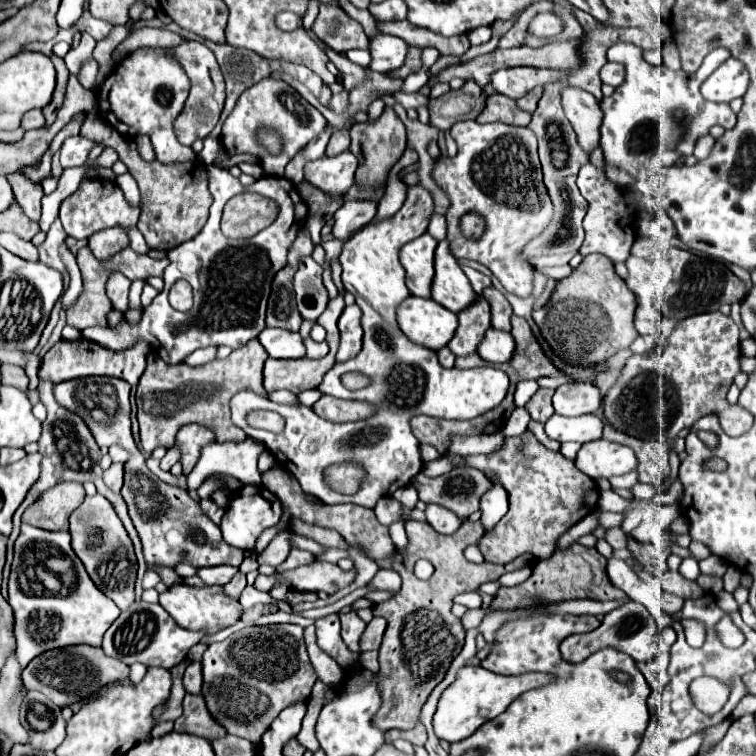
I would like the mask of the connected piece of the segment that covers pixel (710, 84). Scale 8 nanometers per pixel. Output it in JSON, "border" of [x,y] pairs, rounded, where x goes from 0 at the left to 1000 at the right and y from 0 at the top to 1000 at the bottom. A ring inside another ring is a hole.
{"border":[[[964,75],[951,91],[946,91],[933,110],[927,112],[927,123],[935,134],[970,134],[975,128],[983,128],[991,112],[991,97],[988,89],[972,78]]]}

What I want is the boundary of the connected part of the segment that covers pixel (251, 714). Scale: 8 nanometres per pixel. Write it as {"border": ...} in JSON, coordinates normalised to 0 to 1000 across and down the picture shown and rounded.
{"border":[[[351,827],[324,829],[292,851],[279,851],[269,864],[269,922],[276,943],[300,964],[300,970],[343,983],[361,951],[382,933],[401,930],[419,901],[409,874],[401,829]]]}

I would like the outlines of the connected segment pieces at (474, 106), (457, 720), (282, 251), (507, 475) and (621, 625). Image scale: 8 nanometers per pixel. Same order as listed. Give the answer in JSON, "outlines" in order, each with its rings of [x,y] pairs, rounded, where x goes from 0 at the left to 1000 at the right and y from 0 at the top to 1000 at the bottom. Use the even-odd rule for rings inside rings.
{"outlines":[[[[612,118],[610,120],[594,120],[578,131],[567,131],[567,149],[570,149],[567,165],[578,168],[583,173],[591,173],[604,160],[631,157],[636,144],[639,142],[634,142],[631,123],[626,131],[618,131],[618,123]]],[[[618,880],[604,890],[602,903],[597,903],[581,925],[578,940],[573,946],[575,972],[594,983],[618,978],[618,972],[626,972],[642,954],[649,954],[657,946],[663,946],[673,935],[673,930],[684,925],[692,914],[702,914],[708,909],[718,909],[731,901],[734,901],[734,893],[726,893],[726,890],[694,890],[684,896],[671,896],[671,893],[644,888],[636,880],[631,882]]],[[[274,218],[274,239],[276,239],[276,253],[282,258],[279,284],[274,298],[253,319],[221,335],[226,348],[221,351],[216,364],[218,369],[216,385],[202,396],[197,406],[189,409],[189,419],[184,430],[168,435],[176,451],[192,448],[218,480],[239,480],[258,462],[276,459],[276,456],[284,459],[300,456],[306,462],[316,462],[319,456],[324,456],[329,448],[340,446],[351,435],[351,409],[358,388],[358,372],[364,361],[374,356],[374,351],[380,348],[380,335],[409,282],[393,247],[377,234],[351,231],[343,239],[337,239],[332,247],[321,247],[316,237],[311,237],[303,226],[290,224],[284,218]],[[321,253],[340,253],[361,263],[369,274],[369,284],[364,295],[358,295],[353,303],[348,303],[332,316],[303,316],[295,311],[290,300],[292,279],[306,261]],[[234,369],[247,369],[255,380],[258,403],[250,414],[234,414],[221,398],[224,382]]],[[[700,567],[687,578],[671,578],[657,599],[623,602],[612,604],[612,610],[620,618],[636,620],[644,634],[660,636],[673,655],[671,681],[634,716],[636,731],[647,745],[668,747],[692,731],[724,739],[731,734],[737,713],[790,673],[792,647],[787,636],[769,626],[761,610],[747,607],[742,599],[724,597]]],[[[829,795],[819,806],[803,811],[787,835],[774,840],[761,840],[761,856],[753,856],[753,845],[747,845],[742,851],[742,866],[753,877],[766,877],[776,866],[782,866],[787,858],[813,856],[835,866],[840,874],[858,874],[869,864],[869,851],[872,851],[872,832],[866,827],[866,819],[858,813],[858,808],[851,800],[840,795]]]]}

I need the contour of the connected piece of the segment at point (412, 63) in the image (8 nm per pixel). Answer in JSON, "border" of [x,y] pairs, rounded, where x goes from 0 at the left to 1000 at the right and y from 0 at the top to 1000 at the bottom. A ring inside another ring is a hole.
{"border":[[[544,62],[541,70],[538,70],[538,81],[536,81],[536,86],[533,86],[530,91],[515,97],[515,99],[528,102],[528,104],[536,104],[538,99],[552,97],[557,89],[560,89],[560,83],[557,83],[557,65],[554,65],[554,62]]]}

